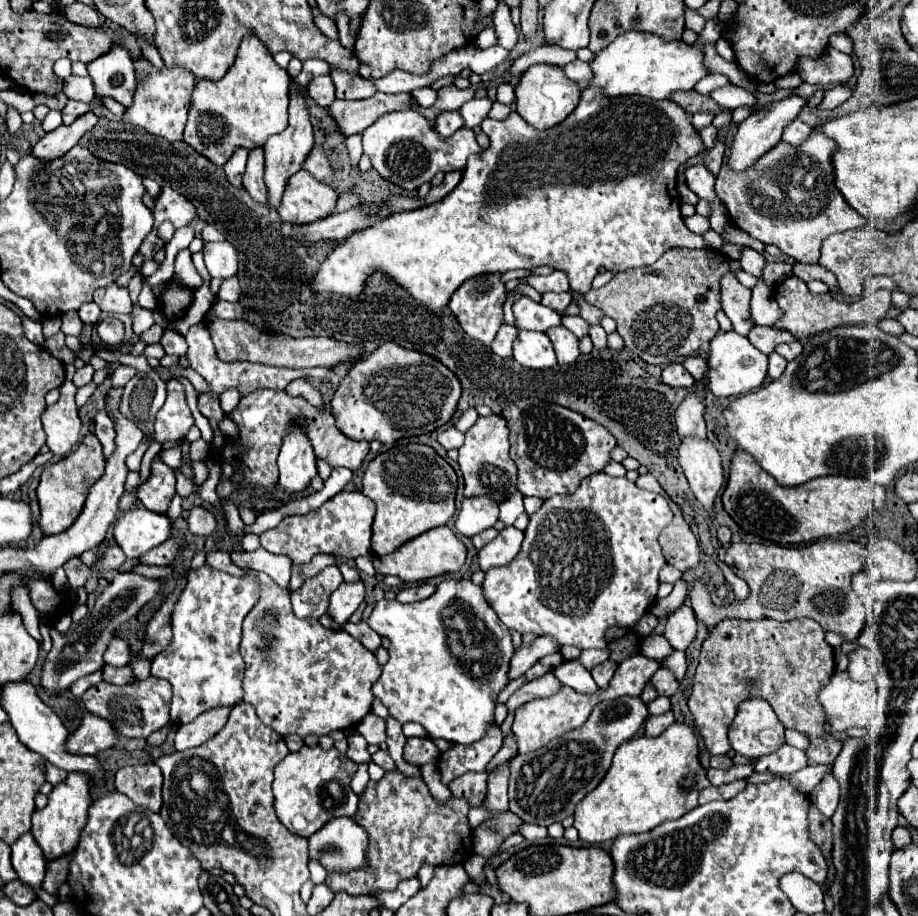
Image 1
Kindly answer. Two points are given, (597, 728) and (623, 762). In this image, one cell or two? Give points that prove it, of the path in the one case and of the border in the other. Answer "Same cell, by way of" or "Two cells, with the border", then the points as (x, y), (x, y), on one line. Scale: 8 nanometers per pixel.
Two cells, with the border (573, 816), (577, 804), (580, 804), (587, 794), (596, 790), (605, 774), (608, 774), (617, 748), (635, 737)

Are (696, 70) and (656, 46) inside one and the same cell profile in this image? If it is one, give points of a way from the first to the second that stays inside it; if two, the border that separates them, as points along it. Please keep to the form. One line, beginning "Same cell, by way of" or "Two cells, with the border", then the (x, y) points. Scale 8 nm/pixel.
Same cell, by way of (672, 63)

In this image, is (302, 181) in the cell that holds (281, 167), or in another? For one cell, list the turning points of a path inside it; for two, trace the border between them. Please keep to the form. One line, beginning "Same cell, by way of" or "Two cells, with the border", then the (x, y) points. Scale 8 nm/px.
Two cells, with the border (276, 210), (280, 206), (281, 198), (285, 193), (285, 188), (288, 186), (289, 178), (292, 178), (297, 172), (299, 172), (299, 170), (302, 169)

